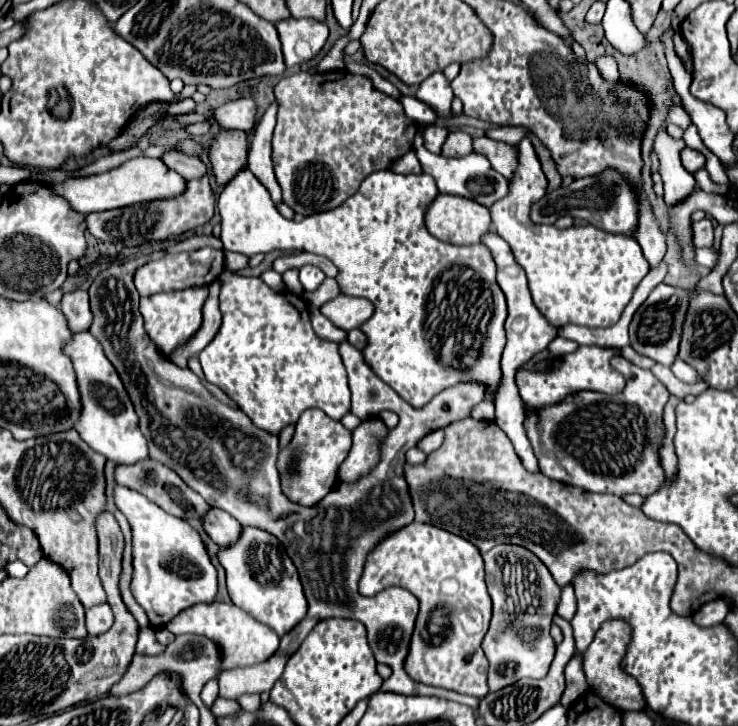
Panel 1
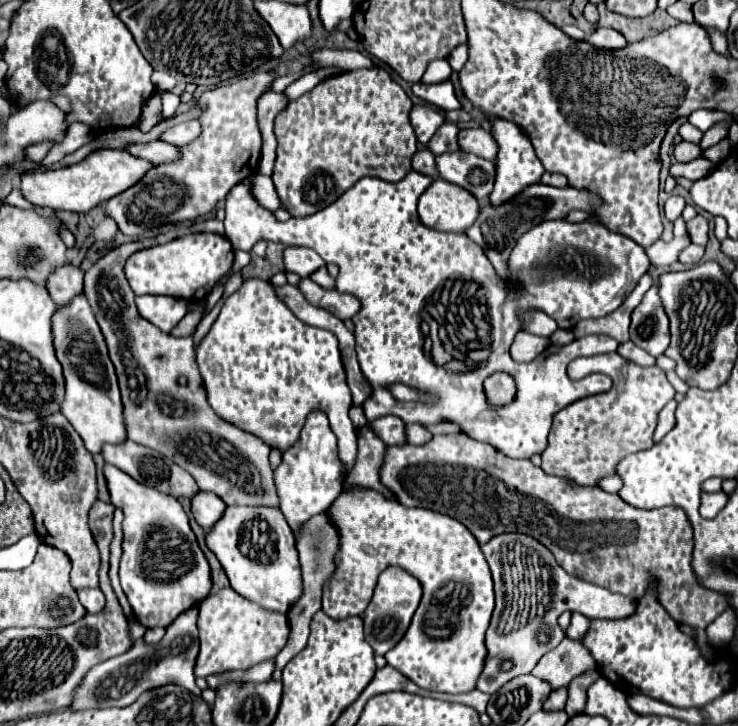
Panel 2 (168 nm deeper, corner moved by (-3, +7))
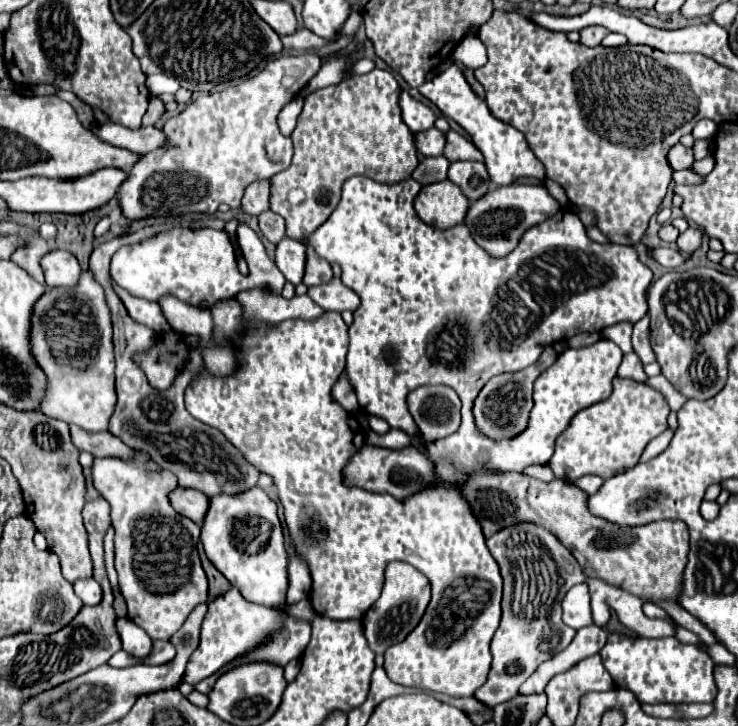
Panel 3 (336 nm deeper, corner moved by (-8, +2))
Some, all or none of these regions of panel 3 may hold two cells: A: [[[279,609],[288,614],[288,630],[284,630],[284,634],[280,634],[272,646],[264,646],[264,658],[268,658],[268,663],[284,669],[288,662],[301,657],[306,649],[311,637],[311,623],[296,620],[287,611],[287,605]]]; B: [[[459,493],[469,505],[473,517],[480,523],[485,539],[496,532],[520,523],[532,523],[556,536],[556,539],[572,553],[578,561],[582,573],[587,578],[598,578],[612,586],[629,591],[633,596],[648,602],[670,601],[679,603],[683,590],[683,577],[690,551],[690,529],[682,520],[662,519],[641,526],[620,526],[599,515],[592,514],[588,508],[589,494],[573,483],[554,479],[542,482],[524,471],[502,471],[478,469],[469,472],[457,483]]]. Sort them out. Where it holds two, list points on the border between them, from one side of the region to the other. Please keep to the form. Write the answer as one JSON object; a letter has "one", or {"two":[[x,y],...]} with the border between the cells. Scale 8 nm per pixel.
{"A":"one","B":"one"}

